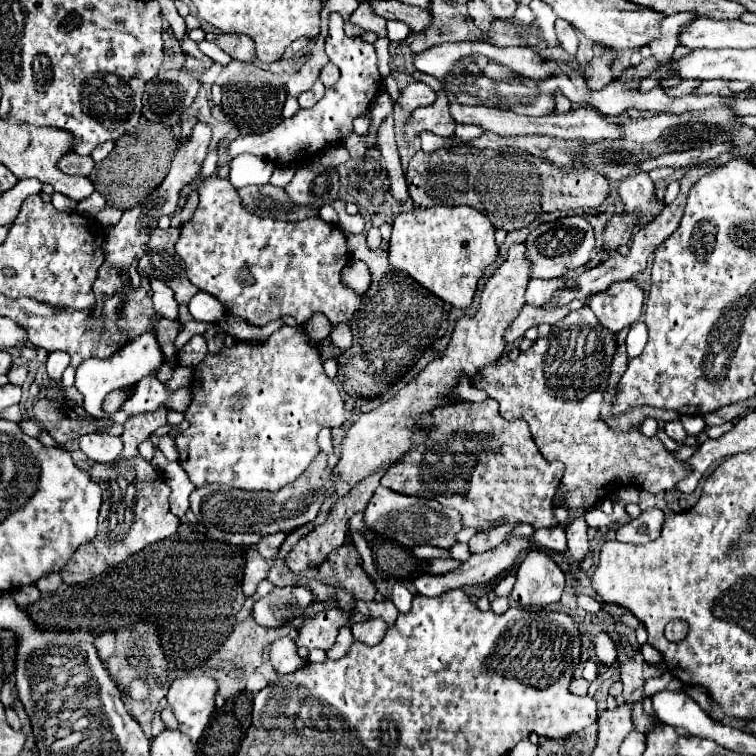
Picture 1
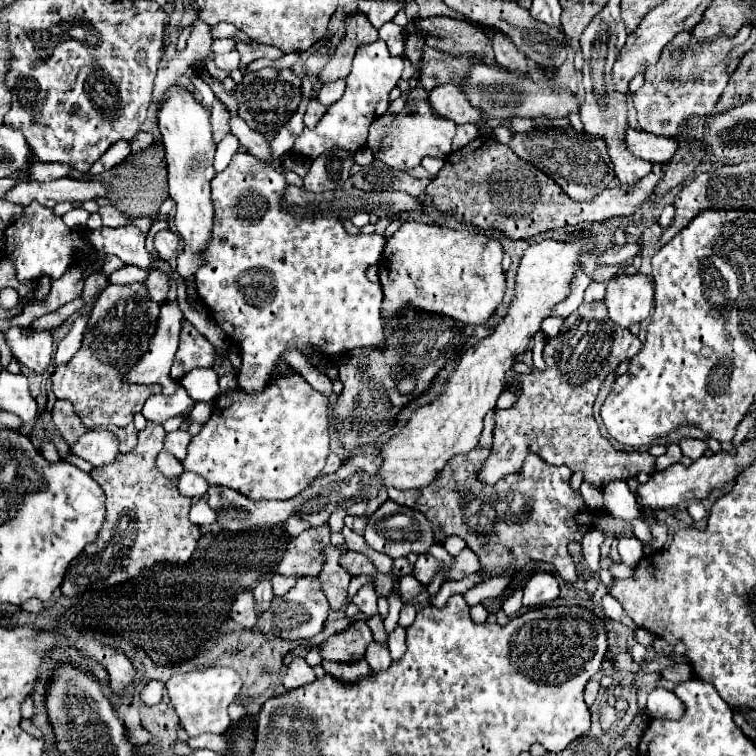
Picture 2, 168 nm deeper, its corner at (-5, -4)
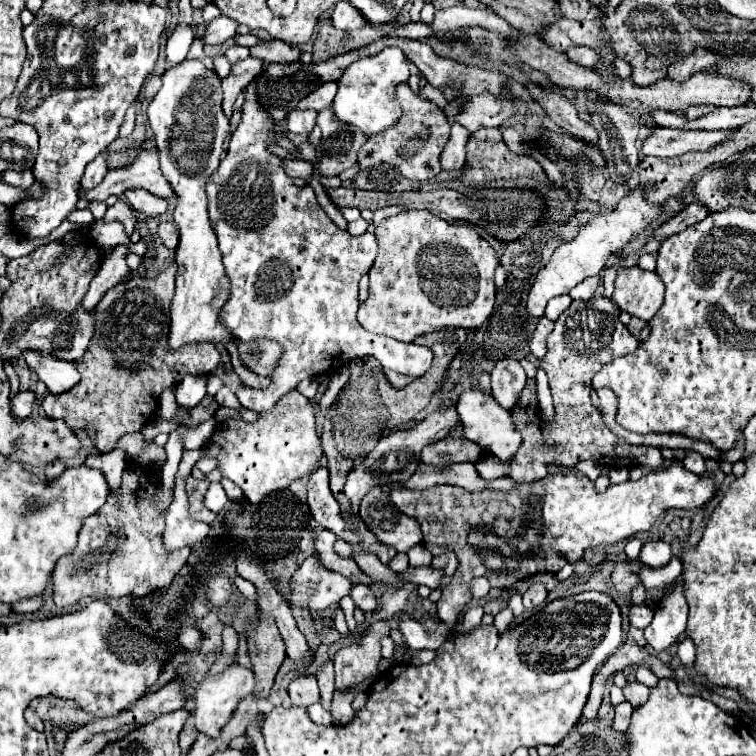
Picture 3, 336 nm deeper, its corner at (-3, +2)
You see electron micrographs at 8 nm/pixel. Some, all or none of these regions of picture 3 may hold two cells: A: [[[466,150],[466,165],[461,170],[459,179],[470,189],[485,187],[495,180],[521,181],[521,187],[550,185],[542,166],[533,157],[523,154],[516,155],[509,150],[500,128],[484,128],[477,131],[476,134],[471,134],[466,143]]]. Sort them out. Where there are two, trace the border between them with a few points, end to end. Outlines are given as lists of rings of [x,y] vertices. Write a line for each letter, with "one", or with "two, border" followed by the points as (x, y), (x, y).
A: one

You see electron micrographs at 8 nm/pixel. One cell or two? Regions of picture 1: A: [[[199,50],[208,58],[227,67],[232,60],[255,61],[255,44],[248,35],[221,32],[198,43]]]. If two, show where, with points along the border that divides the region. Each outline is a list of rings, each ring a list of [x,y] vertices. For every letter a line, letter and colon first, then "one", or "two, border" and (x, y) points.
A: two, border (212, 39), (222, 50), (233, 59)

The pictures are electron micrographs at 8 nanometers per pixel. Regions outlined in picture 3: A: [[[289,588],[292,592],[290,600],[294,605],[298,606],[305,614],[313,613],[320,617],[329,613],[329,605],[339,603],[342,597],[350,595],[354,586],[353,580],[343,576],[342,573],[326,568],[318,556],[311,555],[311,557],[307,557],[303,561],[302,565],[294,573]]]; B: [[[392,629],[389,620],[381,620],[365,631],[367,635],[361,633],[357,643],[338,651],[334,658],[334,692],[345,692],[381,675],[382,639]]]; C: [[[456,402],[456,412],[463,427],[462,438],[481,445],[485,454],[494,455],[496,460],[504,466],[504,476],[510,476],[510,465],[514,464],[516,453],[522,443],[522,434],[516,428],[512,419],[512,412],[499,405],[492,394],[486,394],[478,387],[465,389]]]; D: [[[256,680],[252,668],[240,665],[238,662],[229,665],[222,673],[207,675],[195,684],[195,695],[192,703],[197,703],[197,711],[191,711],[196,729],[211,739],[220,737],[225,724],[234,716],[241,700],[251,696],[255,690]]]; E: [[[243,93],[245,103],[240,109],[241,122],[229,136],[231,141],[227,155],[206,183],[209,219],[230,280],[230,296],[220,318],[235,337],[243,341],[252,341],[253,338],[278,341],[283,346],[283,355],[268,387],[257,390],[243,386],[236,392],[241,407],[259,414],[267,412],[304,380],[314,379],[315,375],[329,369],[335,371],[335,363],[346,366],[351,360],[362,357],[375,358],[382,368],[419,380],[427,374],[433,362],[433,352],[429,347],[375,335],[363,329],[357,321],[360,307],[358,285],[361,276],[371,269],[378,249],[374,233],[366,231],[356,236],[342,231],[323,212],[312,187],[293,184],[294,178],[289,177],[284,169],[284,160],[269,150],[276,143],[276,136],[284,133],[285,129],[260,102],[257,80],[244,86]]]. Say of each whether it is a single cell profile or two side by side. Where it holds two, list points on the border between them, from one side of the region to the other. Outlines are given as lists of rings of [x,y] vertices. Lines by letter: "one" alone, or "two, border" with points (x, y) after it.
A: one
B: one
C: one
D: one
E: one

